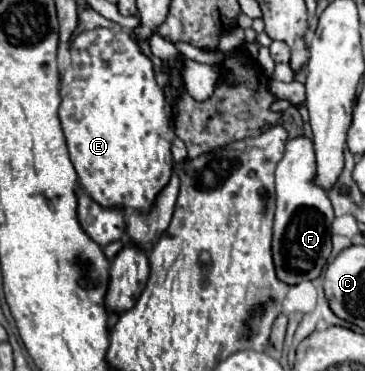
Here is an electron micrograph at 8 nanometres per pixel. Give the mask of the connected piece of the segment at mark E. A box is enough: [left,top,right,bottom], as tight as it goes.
[59,27,173,211]

